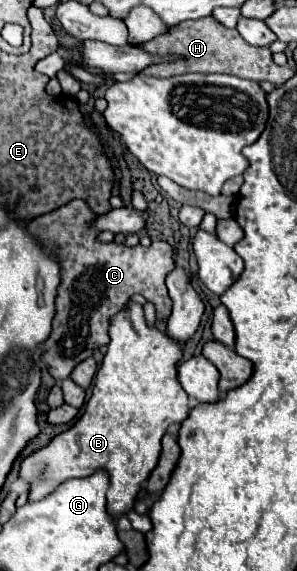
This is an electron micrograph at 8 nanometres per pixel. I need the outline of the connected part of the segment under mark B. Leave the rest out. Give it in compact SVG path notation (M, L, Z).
M180 268L172 270L172 274L166 278L166 286L168 286L170 298L174 302L172 316L168 318L168 326L166 326L166 334L172 340L164 332L160 332L158 328L146 326L144 312L142 312L140 304L130 302L130 304L126 304L122 314L116 314L116 318L112 318L108 352L102 360L100 370L94 376L92 396L86 404L84 414L78 418L78 422L72 428L54 436L46 446L42 446L40 450L36 450L28 458L24 458L20 464L19 477L30 483L28 500L42 500L48 494L52 494L66 480L86 478L86 476L92 476L96 470L106 470L110 474L110 490L108 490L108 504L106 504L108 514L112 518L118 518L118 516L130 512L134 498L142 488L142 482L148 480L150 472L154 470L154 466L158 462L160 440L166 434L166 428L170 424L184 422L188 418L188 412L190 412L188 394L182 390L182 386L176 378L176 362L182 356L180 344L186 344L190 340L190 336L194 336L194 332L200 324L204 304L198 298L198 294L194 292L192 284L188 282L186 272Z

